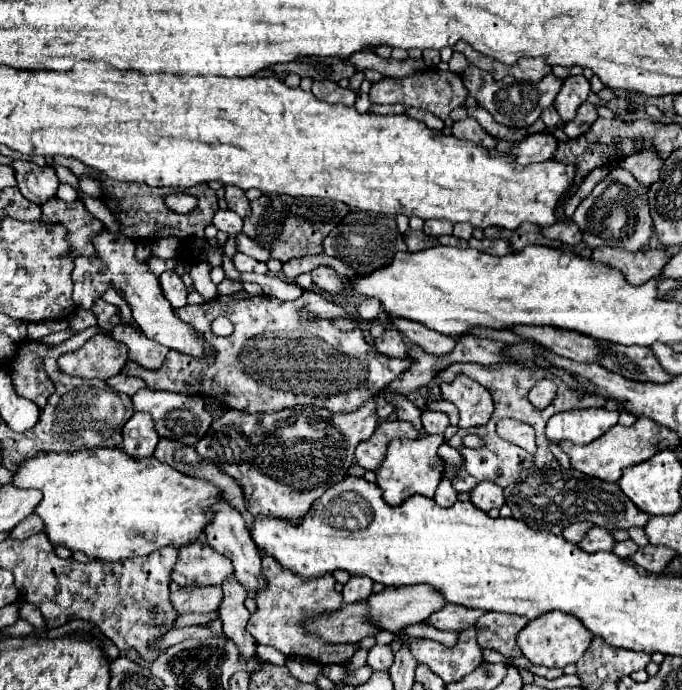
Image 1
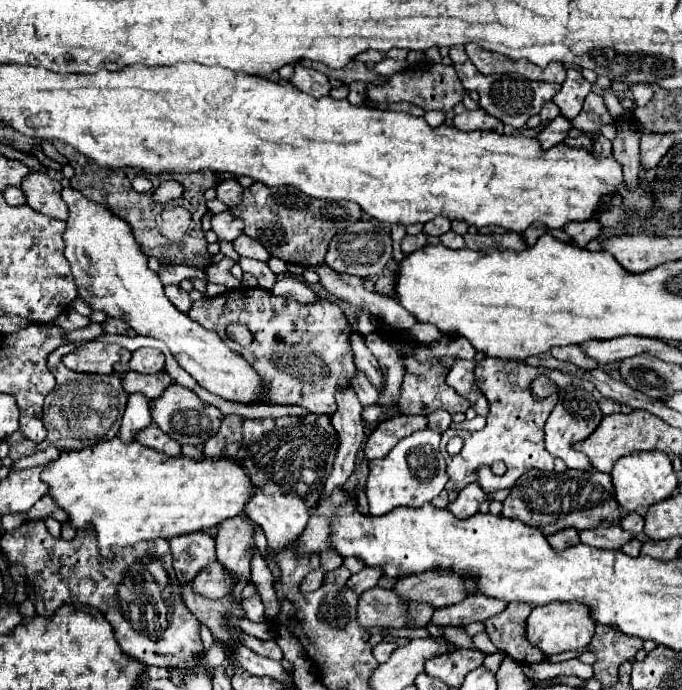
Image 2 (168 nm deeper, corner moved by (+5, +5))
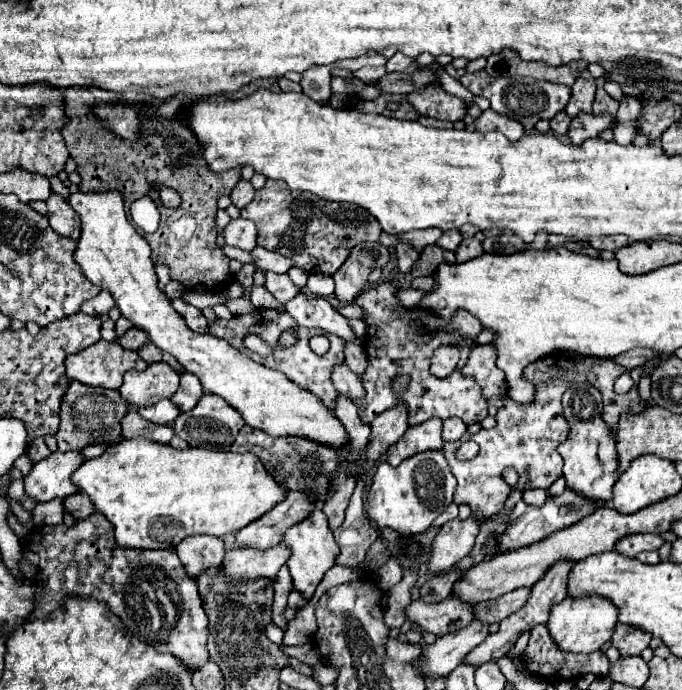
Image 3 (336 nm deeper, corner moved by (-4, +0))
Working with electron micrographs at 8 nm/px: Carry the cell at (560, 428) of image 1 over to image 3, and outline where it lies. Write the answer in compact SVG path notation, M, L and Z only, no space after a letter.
M572 384L562 398L564 416L570 422L570 436L558 446L558 454L564 458L564 480L566 488L588 496L590 500L602 500L604 504L612 498L612 486L618 480L616 446L610 428L602 420L602 396L590 384Z

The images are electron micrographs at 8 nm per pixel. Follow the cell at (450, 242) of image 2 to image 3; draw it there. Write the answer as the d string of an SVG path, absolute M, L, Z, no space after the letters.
M464 238L460 248L456 250L456 262L468 262L468 260L478 258L482 254L484 254L482 244L476 238Z

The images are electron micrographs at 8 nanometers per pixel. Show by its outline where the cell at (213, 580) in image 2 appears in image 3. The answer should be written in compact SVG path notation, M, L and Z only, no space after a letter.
M276 544L268 550L258 550L250 546L238 546L228 550L224 556L224 570L232 578L276 578L278 570L286 564L290 552L284 544Z

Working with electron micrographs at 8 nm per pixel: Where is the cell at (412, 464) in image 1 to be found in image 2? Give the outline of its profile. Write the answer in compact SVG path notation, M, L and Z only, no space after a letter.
M423 429L415 431L407 439L401 439L387 457L369 461L369 477L367 477L367 499L371 515L385 515L395 507L421 507L431 503L445 487L445 459L439 451L441 433Z

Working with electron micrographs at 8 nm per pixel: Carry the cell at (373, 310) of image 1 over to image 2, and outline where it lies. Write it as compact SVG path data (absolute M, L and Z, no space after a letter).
M383 275L375 281L375 291L383 293L383 295L391 295L393 293L393 285L395 285L395 277L393 275Z

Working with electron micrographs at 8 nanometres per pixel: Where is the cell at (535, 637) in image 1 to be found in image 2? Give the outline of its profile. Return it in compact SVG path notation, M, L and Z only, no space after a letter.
M551 603L533 607L529 619L527 619L527 631L525 637L533 647L539 647L543 655L557 655L565 651L579 651L583 649L595 631L595 621L589 617L589 609L581 603Z

